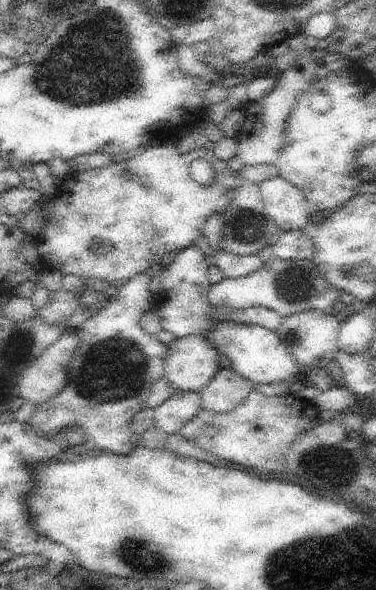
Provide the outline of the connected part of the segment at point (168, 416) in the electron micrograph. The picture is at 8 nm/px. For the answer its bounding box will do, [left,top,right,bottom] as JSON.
[154,391,203,434]

